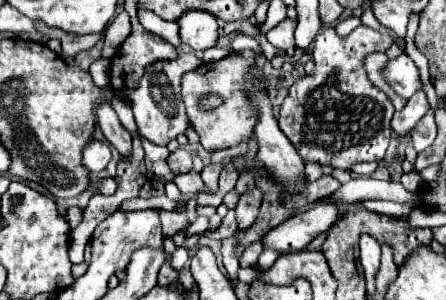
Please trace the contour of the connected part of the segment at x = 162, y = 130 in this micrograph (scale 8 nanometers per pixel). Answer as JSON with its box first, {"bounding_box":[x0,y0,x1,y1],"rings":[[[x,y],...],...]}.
{"bounding_box":[131,53,201,145],"rings":[[[187,53],[187,55],[179,55],[171,63],[153,63],[153,67],[149,67],[149,71],[145,73],[145,79],[141,79],[131,99],[133,115],[141,137],[151,141],[153,145],[167,145],[171,139],[185,133],[185,129],[189,127],[189,119],[179,93],[181,77],[187,71],[195,71],[199,65],[201,65],[201,59],[197,59],[193,53]]]}

